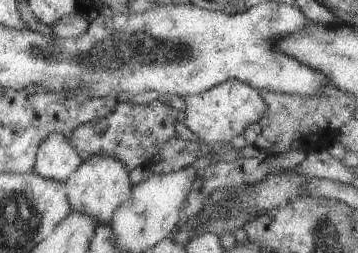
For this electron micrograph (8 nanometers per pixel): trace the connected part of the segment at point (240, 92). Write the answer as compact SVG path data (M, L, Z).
M229 79L217 84L200 94L189 95L185 100L184 124L207 144L229 144L240 135L243 135L249 124L258 123L267 110L267 106L261 98L258 90L245 82Z

